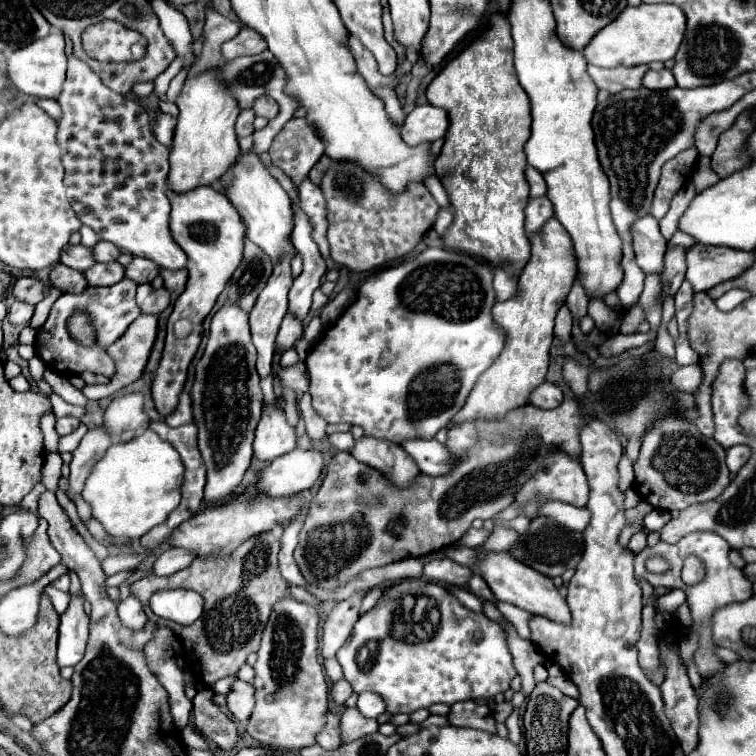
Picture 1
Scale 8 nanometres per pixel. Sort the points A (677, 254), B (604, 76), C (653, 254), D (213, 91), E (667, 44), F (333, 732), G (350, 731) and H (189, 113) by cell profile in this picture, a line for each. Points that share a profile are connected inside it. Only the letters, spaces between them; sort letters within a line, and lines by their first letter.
A
B
C
D H
E
F
G

